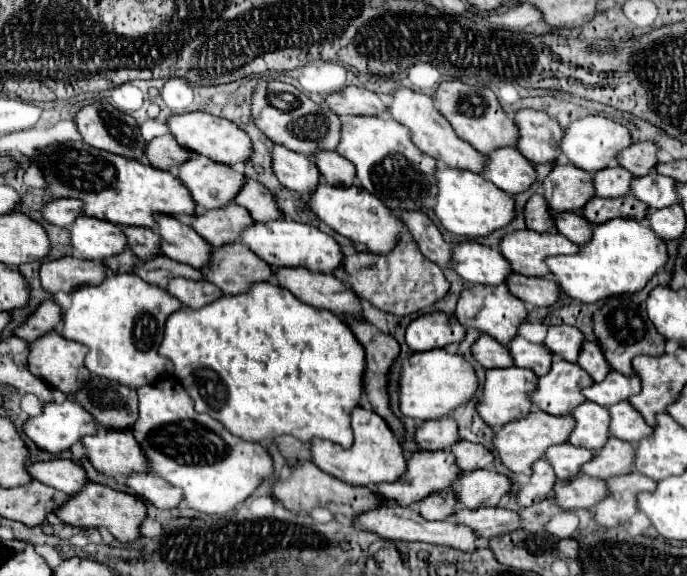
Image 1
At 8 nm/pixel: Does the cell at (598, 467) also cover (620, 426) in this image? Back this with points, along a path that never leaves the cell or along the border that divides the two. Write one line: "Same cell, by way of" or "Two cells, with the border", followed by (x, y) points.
Two cells, with the border (611, 437), (616, 437), (620, 440), (631, 442), (635, 445)

